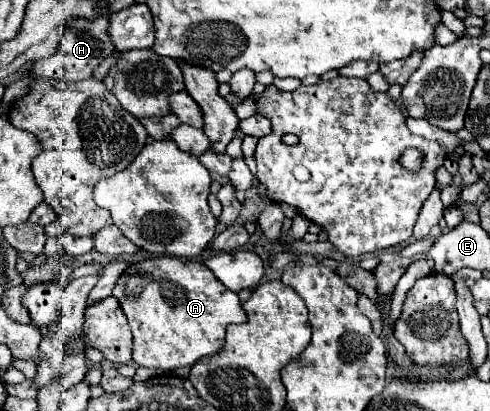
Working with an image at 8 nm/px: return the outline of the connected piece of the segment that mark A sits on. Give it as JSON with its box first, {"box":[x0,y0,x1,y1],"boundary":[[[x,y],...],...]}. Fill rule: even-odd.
{"box":[113,257,247,371],"boundary":[[[157,257],[129,265],[117,279],[113,297],[131,325],[133,361],[163,371],[193,365],[197,359],[221,351],[225,327],[247,321],[239,297],[225,289],[201,261]]]}

